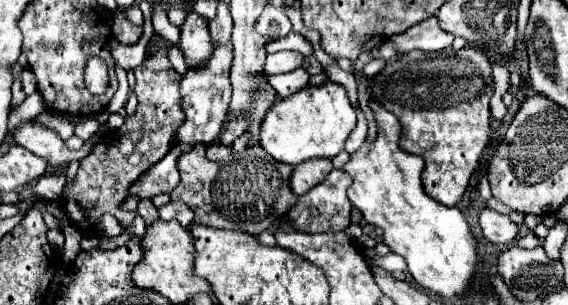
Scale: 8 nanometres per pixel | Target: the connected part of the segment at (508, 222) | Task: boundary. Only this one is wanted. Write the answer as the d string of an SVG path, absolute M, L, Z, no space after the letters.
M484 207L480 211L478 223L482 227L484 237L492 243L512 243L518 237L516 223L512 223L512 219L508 215L502 215L488 207Z

